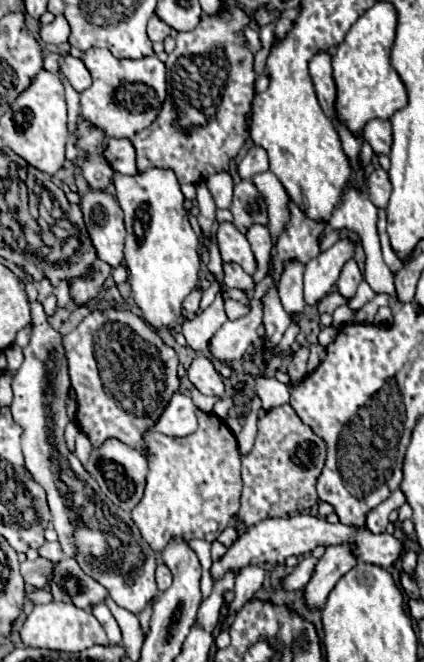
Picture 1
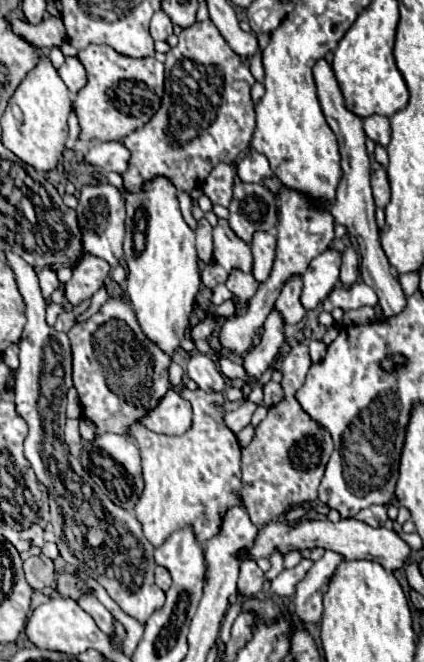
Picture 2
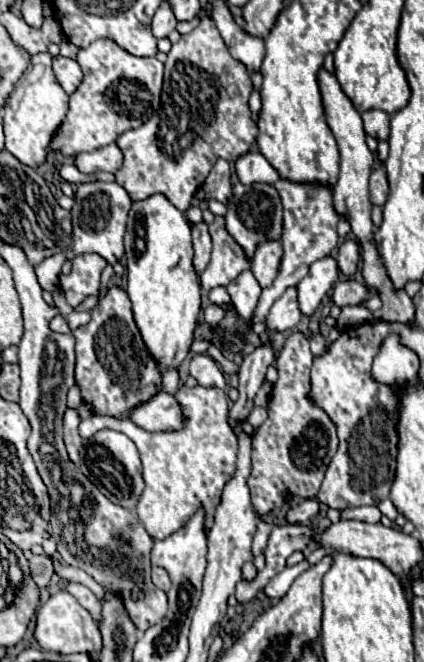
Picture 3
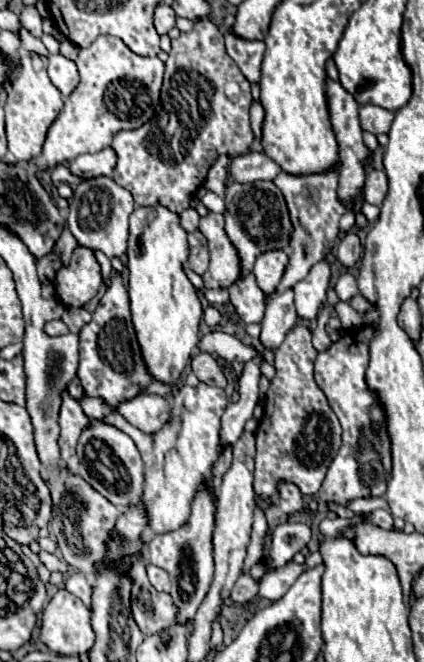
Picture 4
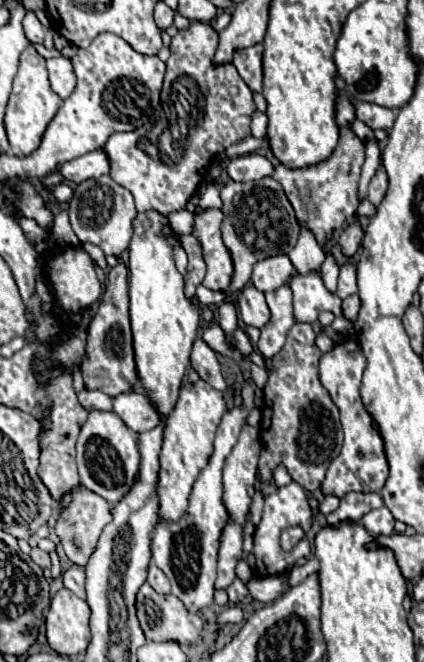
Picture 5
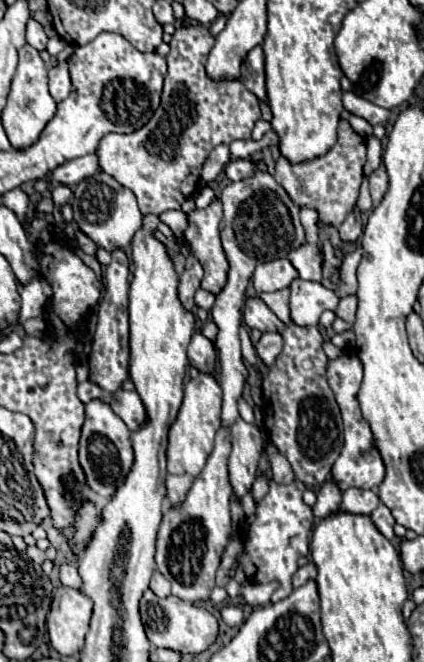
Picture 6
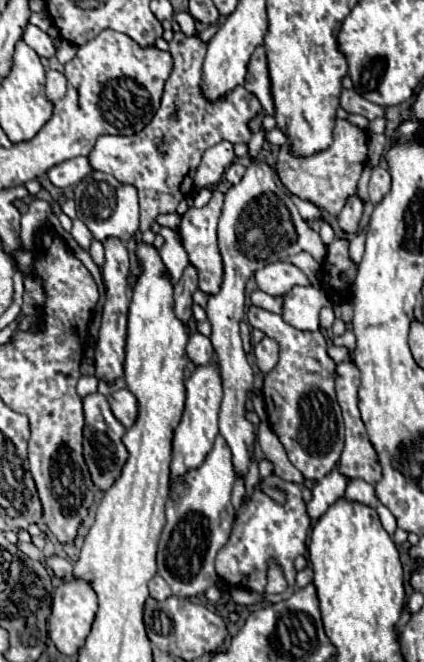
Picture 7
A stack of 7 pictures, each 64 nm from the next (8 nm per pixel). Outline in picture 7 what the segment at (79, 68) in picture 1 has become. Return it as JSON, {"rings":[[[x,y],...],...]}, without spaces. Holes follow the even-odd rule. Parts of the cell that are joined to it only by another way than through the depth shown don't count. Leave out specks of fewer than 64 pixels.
{"rings":[[[46,70],[46,94],[50,102],[56,102],[66,94],[66,76],[62,72]]]}

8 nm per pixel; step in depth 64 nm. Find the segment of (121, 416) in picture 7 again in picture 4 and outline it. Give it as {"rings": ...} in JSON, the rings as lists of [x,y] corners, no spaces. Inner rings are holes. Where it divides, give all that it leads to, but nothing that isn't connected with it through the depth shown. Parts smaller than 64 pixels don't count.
{"rings":[[[138,394],[136,398],[120,404],[118,412],[142,432],[158,432],[172,420],[170,402],[156,394]]]}

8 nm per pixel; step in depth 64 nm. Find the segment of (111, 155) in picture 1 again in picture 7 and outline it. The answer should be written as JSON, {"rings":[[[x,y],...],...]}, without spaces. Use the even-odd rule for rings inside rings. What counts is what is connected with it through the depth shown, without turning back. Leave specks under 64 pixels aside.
{"rings":[[[78,156],[76,160],[66,160],[64,164],[58,164],[56,168],[48,170],[48,178],[58,188],[68,188],[78,184],[84,176],[92,172],[92,166],[86,156]]]}

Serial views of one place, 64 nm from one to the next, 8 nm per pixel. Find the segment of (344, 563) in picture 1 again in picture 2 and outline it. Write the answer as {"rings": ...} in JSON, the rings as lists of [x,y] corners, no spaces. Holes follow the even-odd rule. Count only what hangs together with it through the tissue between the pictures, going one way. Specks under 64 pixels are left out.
{"rings":[[[328,550],[314,566],[308,570],[306,578],[298,584],[296,594],[290,604],[290,612],[296,614],[302,622],[318,622],[322,616],[322,598],[328,590],[330,578],[336,572],[338,564],[344,560],[342,554]]]}

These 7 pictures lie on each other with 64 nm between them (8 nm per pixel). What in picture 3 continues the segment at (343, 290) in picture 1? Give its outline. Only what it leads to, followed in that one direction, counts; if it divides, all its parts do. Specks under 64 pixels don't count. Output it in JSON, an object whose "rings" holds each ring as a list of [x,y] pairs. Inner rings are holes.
{"rings":[[[346,240],[340,248],[338,248],[338,266],[340,266],[340,272],[346,276],[346,278],[352,278],[356,268],[358,268],[358,260],[360,260],[360,248],[354,240]]]}

